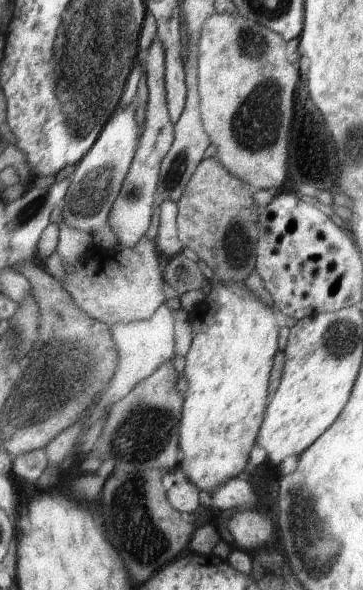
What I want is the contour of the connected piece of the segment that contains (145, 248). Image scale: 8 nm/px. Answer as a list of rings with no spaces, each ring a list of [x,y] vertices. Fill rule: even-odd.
[[[145,234],[133,248],[117,244],[113,248],[90,245],[73,264],[63,262],[63,288],[75,304],[103,324],[137,322],[151,318],[165,302],[163,276],[157,262],[155,242]]]

